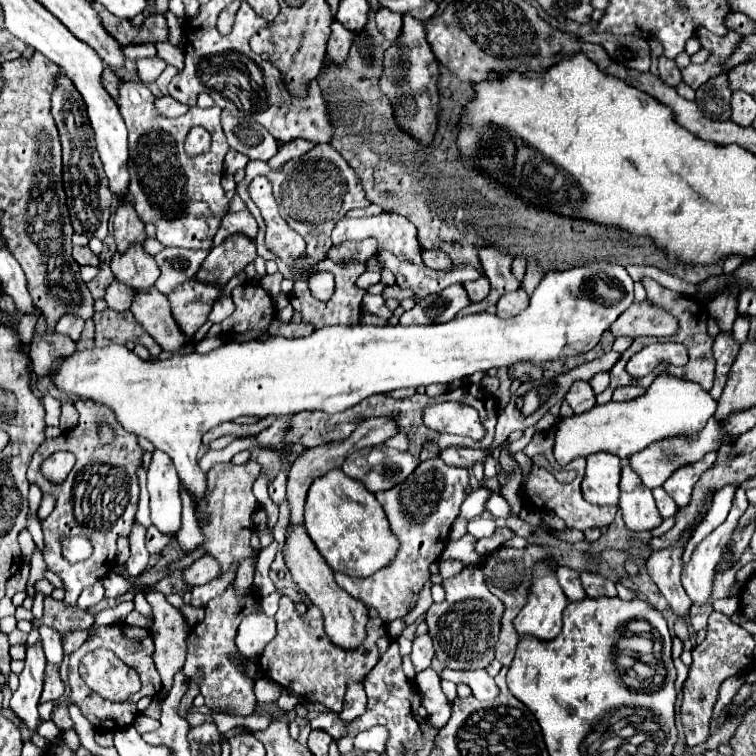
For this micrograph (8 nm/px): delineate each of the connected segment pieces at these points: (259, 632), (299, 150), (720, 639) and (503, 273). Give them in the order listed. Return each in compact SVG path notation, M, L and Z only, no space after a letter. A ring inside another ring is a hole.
M257 598L257 606L259 610L245 616L237 632L237 650L241 656L251 658L251 660L257 660L263 648L277 634L275 620L261 610L261 598Z
M305 138L289 140L289 142L281 142L279 148L277 148L277 154L269 160L269 166L271 166L271 168L277 168L277 166L281 166L285 160L291 160L291 158L303 156L303 154L309 152L313 146L315 146L315 142L305 140Z
M713 612L709 616L707 638L693 650L693 664L689 667L688 677L683 685L681 720L689 746L697 746L707 740L709 718L713 714L713 706L717 702L723 680L752 668L755 663L753 650L755 650L755 640L745 628L733 624L721 612Z
M481 246L479 258L481 258L485 276L489 278L491 292L489 292L489 296L487 296L485 300L481 300L479 304L469 304L469 306L467 306L463 312L459 312L459 314L473 314L473 312L487 310L489 306L495 306L497 300L499 300L505 292L511 292L511 290L517 290L517 288L519 288L517 278L511 274L511 264L513 264L513 260L511 260L509 254L503 254L503 250L499 250L499 248Z

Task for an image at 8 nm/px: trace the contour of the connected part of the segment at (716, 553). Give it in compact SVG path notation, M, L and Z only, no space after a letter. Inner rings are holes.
M739 488L735 492L733 506L731 506L727 520L695 546L689 564L683 566L681 582L693 602L705 602L709 598L711 584L715 578L715 566L719 564L719 558L723 556L723 548L731 540L731 530L735 528L739 514L743 514L743 510L747 510L747 504L749 502L747 502L745 490Z

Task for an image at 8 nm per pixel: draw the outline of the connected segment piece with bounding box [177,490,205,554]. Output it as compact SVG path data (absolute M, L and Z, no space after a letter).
M181 490L181 498L183 498L183 526L177 534L177 542L181 546L181 550L185 554L193 552L195 548L199 548L199 544L203 544L203 534L201 534L201 528L197 524L197 518L195 518L195 510L193 510L193 498L187 490Z

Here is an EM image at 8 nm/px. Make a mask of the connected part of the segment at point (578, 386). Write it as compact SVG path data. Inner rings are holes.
M583 380L573 382L573 386L565 394L565 402L573 408L575 414L591 410L595 406L595 394L593 394L589 382L583 382Z

